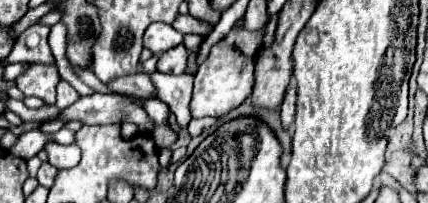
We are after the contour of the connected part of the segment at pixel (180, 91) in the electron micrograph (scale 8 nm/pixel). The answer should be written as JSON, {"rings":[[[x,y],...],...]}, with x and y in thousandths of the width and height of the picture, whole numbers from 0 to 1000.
{"rings":[[[371,350],[348,360],[353,409],[367,438],[367,478],[386,498],[400,537],[400,557],[414,576],[414,606],[423,626],[437,626],[446,596],[442,567],[442,498],[446,498],[446,438],[451,438],[451,389],[456,360],[432,360],[423,379],[409,369],[381,369]]]}

